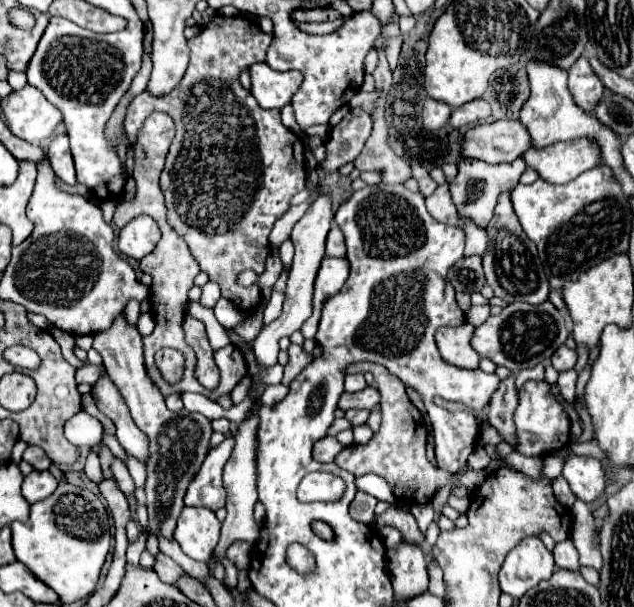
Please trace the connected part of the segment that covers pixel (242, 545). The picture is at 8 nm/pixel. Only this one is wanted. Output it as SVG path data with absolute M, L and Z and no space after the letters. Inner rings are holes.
M234 541L228 547L226 557L230 557L230 561L234 561L234 565L238 565L238 569L248 569L248 565L250 565L250 551L252 551L250 543Z

